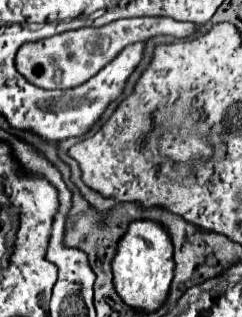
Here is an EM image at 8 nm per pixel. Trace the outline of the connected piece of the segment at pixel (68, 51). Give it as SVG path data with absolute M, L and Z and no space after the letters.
M138 17L138 19L118 19L106 27L84 27L68 33L54 35L44 41L28 43L20 47L16 55L18 71L34 85L44 89L70 89L86 83L94 77L102 67L106 67L126 45L146 41L154 35L174 35L178 39L188 37L196 31L194 23L174 21L170 17Z

